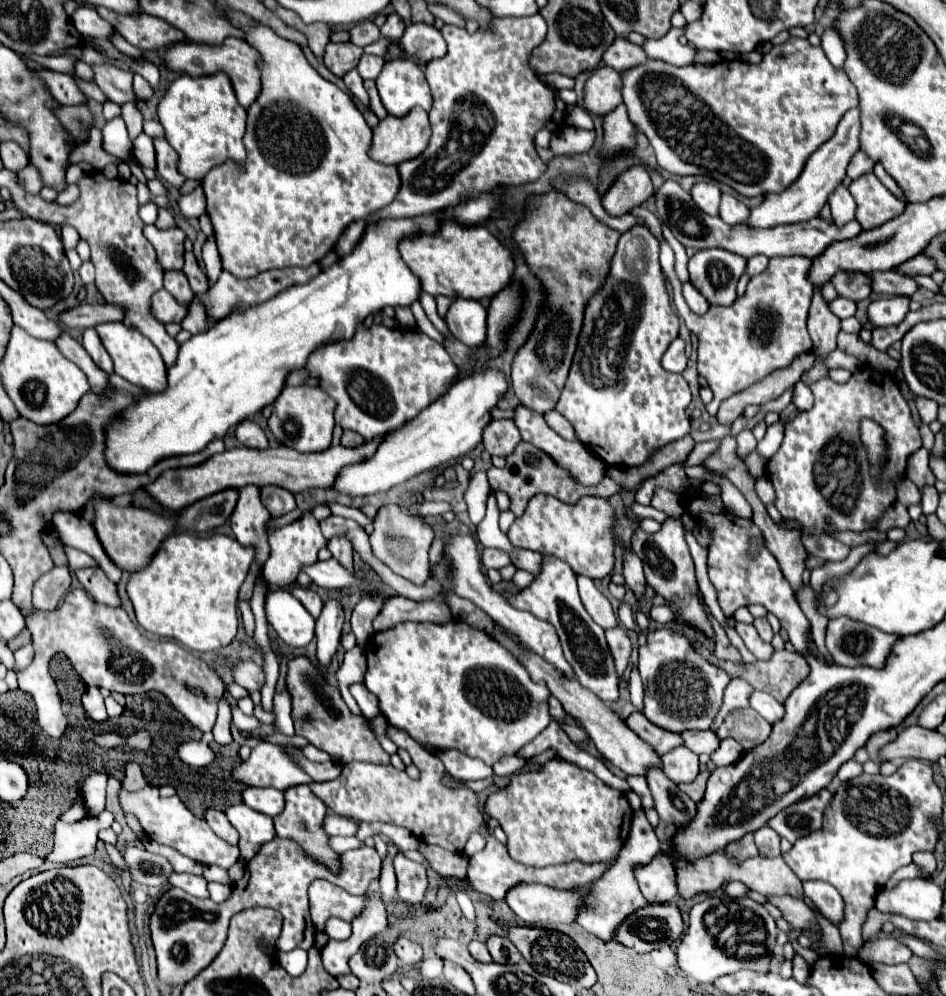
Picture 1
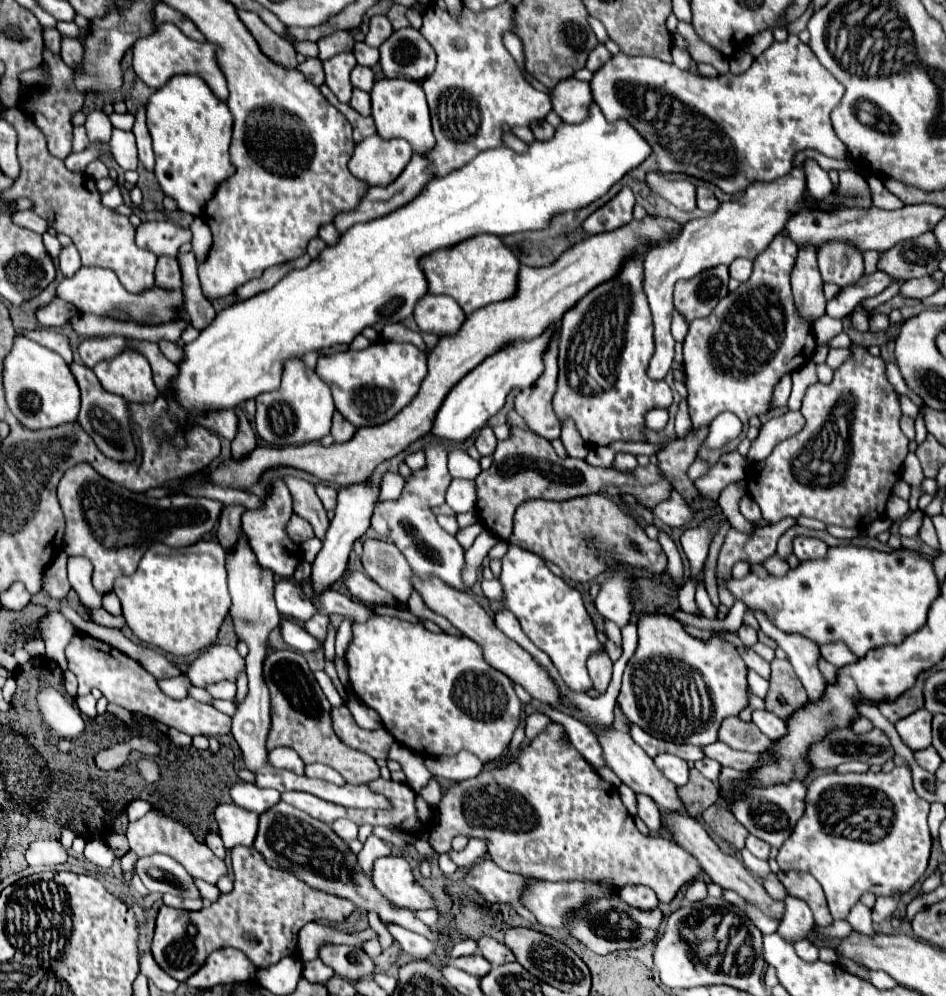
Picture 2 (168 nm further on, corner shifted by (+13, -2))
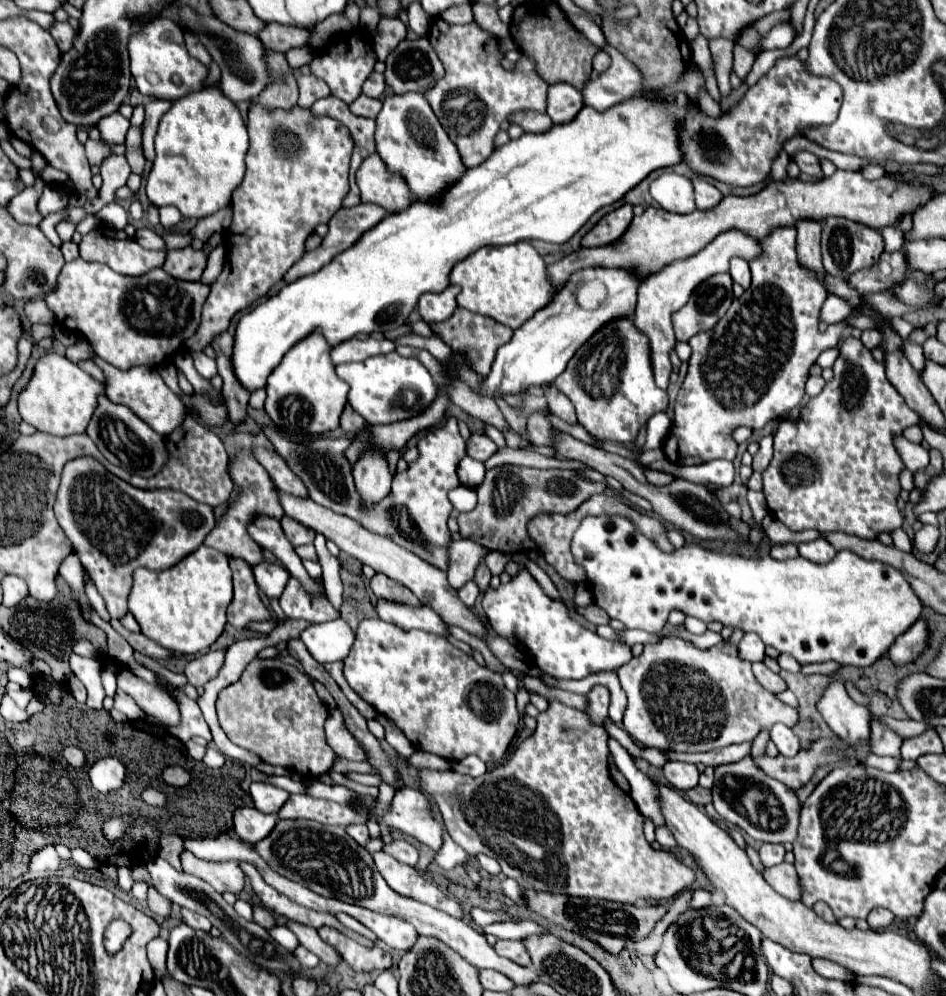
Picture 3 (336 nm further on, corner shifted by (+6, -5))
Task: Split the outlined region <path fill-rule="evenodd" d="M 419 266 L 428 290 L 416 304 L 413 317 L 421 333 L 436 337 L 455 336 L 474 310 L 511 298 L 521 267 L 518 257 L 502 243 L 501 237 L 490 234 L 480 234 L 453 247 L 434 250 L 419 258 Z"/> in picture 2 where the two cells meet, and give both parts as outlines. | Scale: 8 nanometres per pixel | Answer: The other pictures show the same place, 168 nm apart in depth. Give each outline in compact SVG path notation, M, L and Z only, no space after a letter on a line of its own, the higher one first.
M480 234L459 242L453 247L434 250L419 258L419 266L428 283L427 293L452 297L464 309L466 315L487 304L511 298L517 288L518 273L521 267L518 257L502 243L501 237L490 234Z
M425 293L416 304L413 317L421 333L444 337L455 336L463 329L467 315L452 297Z

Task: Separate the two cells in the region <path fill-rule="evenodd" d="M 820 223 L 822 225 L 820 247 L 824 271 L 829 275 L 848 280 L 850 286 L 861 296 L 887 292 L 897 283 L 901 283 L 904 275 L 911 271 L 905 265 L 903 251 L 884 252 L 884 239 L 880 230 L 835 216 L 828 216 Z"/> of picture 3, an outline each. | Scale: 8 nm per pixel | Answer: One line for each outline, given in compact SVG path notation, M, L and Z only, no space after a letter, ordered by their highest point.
M828 216L820 222L820 247L824 271L845 280L859 269L872 267L884 253L884 239L878 229L841 217Z
M903 251L884 252L872 267L852 273L848 283L861 296L867 296L891 290L908 271L911 269L905 265Z

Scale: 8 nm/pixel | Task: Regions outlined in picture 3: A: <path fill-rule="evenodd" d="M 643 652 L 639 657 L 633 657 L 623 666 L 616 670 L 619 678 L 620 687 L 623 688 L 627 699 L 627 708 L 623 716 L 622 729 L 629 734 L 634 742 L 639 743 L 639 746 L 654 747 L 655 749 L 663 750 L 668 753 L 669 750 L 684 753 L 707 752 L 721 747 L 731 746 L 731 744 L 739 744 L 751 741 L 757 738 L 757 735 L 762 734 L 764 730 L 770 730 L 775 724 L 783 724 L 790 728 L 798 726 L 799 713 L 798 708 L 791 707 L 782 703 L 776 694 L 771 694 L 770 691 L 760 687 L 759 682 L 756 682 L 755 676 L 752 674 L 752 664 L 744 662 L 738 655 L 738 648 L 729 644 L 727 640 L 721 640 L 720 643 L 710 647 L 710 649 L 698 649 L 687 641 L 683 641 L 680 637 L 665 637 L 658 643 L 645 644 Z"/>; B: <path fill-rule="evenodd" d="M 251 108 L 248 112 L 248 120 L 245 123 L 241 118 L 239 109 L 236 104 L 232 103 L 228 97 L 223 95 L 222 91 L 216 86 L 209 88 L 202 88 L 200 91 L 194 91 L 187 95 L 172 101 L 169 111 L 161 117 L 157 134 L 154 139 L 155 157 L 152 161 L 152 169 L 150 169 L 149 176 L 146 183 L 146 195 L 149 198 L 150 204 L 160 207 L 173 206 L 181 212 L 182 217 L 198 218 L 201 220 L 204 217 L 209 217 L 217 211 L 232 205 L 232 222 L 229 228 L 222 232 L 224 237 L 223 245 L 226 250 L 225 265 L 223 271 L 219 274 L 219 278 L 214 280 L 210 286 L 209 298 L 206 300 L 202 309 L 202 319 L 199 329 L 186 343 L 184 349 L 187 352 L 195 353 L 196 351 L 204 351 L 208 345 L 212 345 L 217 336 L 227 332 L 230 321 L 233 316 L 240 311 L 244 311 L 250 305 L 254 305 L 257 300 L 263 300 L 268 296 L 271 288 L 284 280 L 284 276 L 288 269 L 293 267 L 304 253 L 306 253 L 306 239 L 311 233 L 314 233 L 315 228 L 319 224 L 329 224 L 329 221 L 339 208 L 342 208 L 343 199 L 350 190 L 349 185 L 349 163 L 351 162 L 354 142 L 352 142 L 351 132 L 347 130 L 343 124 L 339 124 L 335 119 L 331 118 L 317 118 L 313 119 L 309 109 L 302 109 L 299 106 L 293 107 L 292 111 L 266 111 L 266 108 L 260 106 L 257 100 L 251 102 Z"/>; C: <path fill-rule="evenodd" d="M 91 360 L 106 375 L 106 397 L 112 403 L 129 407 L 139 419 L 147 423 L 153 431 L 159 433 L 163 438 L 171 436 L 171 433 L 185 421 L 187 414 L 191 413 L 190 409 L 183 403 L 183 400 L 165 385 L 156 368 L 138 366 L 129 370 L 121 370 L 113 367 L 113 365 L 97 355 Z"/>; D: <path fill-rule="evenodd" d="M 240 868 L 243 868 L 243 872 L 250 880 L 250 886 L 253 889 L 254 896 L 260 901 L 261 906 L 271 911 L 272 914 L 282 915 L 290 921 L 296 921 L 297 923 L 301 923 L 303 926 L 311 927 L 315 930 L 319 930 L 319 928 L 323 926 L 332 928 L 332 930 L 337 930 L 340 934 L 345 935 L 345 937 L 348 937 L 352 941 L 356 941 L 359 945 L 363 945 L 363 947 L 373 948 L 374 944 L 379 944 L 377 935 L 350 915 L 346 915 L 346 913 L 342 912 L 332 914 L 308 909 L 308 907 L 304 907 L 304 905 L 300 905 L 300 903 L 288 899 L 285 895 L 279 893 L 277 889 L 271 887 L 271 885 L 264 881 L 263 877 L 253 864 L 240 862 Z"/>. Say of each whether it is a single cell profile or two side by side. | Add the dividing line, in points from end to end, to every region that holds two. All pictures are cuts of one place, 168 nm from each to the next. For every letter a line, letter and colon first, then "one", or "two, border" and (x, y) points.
A: one
B: two, border (246, 123), (249, 144), (244, 159), (245, 171), (241, 182), (231, 193), (230, 203)
C: one
D: two, border (335, 914), (334, 916), (345, 926), (374, 943)

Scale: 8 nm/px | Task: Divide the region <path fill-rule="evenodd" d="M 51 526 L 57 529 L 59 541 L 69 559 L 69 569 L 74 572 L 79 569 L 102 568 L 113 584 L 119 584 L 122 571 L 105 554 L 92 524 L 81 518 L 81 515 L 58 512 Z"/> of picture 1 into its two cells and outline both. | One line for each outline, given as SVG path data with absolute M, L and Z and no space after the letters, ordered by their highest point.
M58 512L54 515L51 526L57 529L59 541L63 546L67 545L90 554L100 564L105 576L113 584L119 584L122 571L105 554L92 524L84 520L83 517L81 518L81 515Z
M64 545L64 552L69 559L69 569L73 572L79 569L101 568L100 564L96 562L96 559L93 559L92 556L86 552L73 549L73 547L69 547L67 545Z

